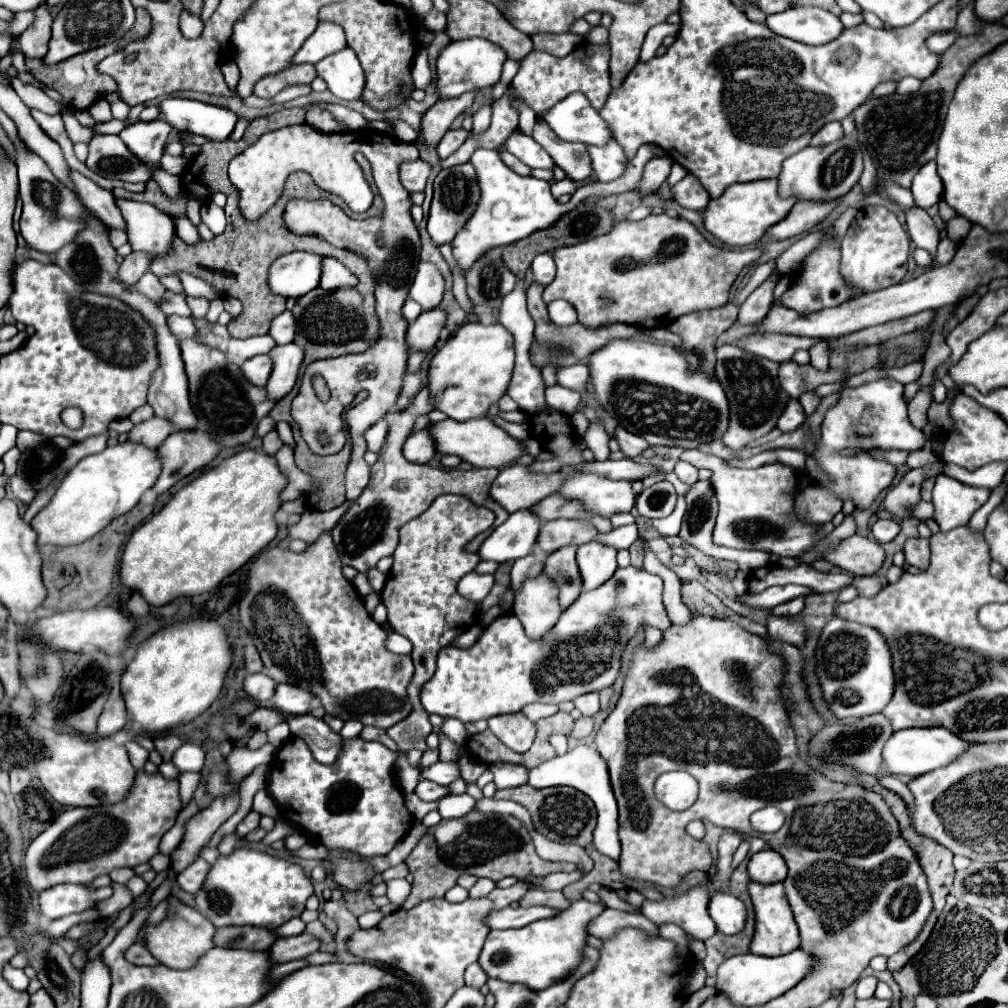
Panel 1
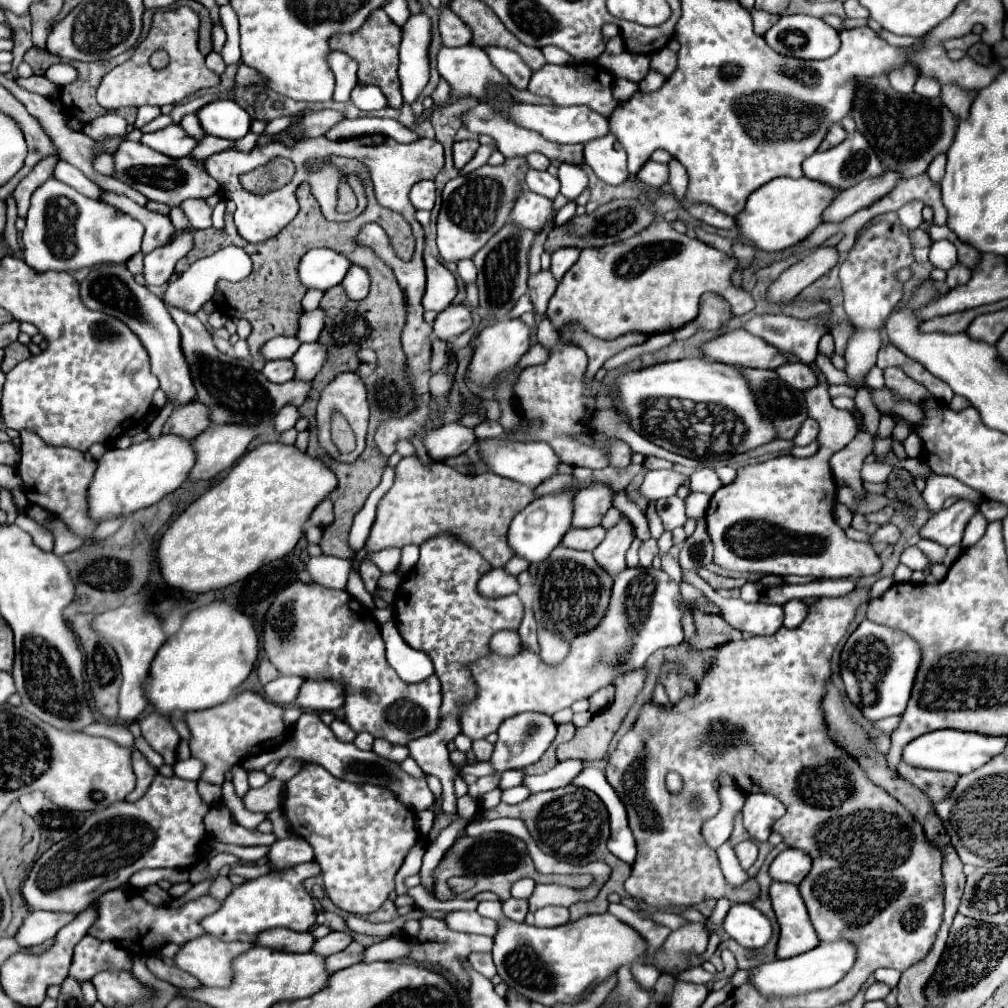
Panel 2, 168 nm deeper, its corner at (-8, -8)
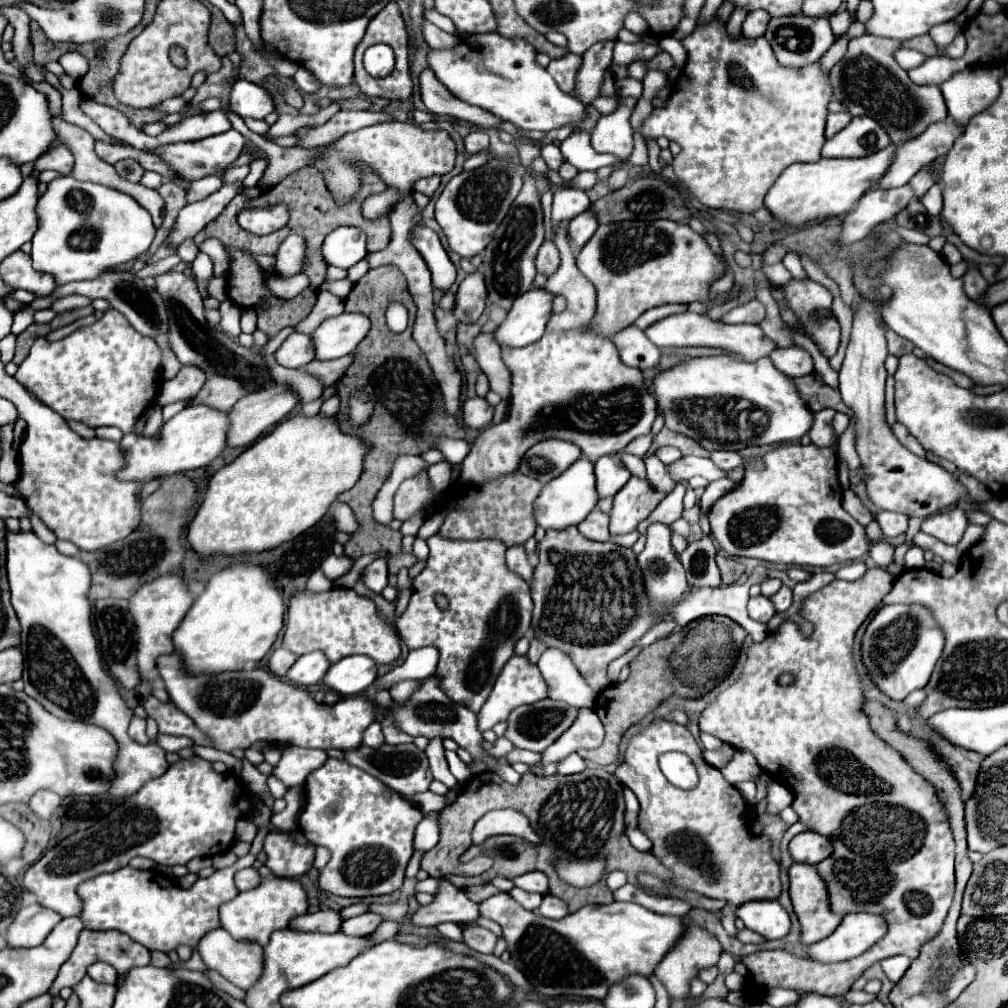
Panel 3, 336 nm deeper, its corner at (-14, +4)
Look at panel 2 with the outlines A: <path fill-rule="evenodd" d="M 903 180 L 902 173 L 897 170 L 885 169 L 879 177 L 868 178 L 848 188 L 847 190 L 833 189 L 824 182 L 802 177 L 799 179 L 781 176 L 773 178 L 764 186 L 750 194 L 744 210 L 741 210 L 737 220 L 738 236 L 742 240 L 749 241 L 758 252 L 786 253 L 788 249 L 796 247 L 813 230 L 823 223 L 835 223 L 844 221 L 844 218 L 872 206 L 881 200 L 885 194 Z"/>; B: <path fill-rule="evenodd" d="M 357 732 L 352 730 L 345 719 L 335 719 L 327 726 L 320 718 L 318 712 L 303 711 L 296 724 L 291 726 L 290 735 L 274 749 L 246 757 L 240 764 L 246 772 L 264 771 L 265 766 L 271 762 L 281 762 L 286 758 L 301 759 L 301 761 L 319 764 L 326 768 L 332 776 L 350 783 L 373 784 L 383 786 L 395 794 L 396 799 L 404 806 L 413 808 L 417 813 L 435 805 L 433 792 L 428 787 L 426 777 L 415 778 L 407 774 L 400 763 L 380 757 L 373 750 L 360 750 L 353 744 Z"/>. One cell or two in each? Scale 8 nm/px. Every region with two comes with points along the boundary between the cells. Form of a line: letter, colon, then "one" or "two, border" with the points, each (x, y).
A: two, border (839, 191), (824, 208), (823, 222)
B: two, border (329, 726), (332, 733), (338, 739), (352, 743)

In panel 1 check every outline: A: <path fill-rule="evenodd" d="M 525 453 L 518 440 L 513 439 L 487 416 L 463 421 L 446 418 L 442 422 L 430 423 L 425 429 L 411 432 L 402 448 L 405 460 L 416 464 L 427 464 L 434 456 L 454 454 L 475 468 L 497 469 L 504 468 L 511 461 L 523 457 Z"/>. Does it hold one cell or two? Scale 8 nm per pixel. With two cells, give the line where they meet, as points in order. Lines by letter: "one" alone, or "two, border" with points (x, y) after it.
A: two, border (425, 428), (434, 442), (434, 449), (438, 455)

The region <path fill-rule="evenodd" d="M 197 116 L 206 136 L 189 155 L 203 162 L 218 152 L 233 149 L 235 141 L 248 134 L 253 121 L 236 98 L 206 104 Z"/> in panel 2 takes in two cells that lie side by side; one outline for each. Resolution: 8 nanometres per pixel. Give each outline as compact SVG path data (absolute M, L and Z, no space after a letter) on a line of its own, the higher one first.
M236 98L219 99L212 103L206 104L197 113L200 124L206 135L217 136L218 138L226 138L227 140L236 141L239 138L244 138L250 131L252 118L248 112L237 103Z
M206 135L191 152L192 158L202 160L205 162L210 156L222 152L224 150L231 150L235 146L235 141L227 140L226 138L218 138L217 136Z

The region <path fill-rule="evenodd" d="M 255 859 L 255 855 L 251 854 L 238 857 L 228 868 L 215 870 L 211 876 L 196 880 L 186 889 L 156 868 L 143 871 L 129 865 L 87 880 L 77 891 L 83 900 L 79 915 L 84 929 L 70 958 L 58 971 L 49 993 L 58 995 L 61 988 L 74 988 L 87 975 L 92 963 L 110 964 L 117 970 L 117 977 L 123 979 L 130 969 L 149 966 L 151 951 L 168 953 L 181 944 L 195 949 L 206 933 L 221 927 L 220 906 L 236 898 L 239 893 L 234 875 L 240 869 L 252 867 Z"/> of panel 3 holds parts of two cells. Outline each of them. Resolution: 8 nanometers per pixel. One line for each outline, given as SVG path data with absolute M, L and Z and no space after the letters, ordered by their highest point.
M251 854L238 857L228 868L215 870L211 876L196 880L186 889L156 868L143 871L127 865L115 872L96 876L81 884L77 891L83 900L79 915L84 929L124 932L151 951L168 953L181 944L195 949L206 933L221 927L220 906L236 898L239 893L234 875L240 869L252 867L255 859L255 855Z
M83 929L79 934L78 942L70 958L64 962L60 971L58 971L56 981L54 981L49 993L51 995L58 995L61 988L63 989L67 986L69 988L74 988L74 986L82 981L82 978L87 975L88 968L92 963L105 962L106 964L110 964L110 966L113 966L114 969L117 970L117 977L123 979L127 976L127 972L129 972L130 969L149 966L150 961L151 950L145 948L143 944L135 942L135 940L132 940L132 938L130 938L128 934L124 934L124 932Z

